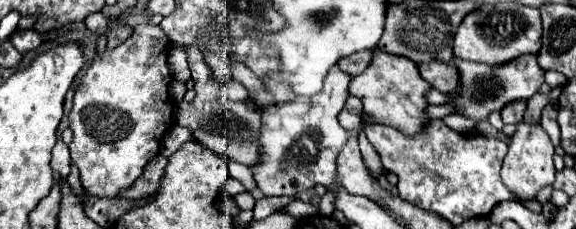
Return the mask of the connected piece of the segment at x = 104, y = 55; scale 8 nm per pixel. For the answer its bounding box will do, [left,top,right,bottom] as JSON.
[70,23,174,197]

